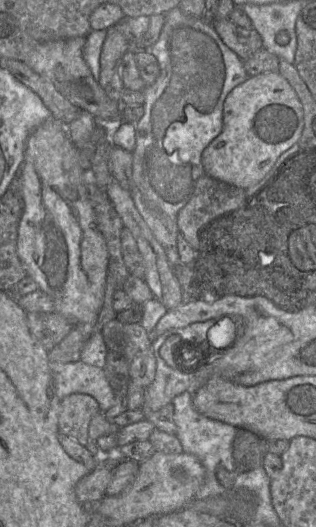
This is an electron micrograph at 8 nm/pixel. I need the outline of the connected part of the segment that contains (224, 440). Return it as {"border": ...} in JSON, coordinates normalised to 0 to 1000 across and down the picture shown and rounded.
{"border":[[[582,744],[557,751],[541,767],[551,772],[557,829],[570,837],[579,856],[620,865],[649,890],[646,913],[617,943],[617,947],[636,949],[674,935],[706,935],[712,926],[737,918],[737,905],[728,905],[728,898],[741,894],[744,886],[737,839],[753,812],[633,786],[611,770],[608,750]]]}

